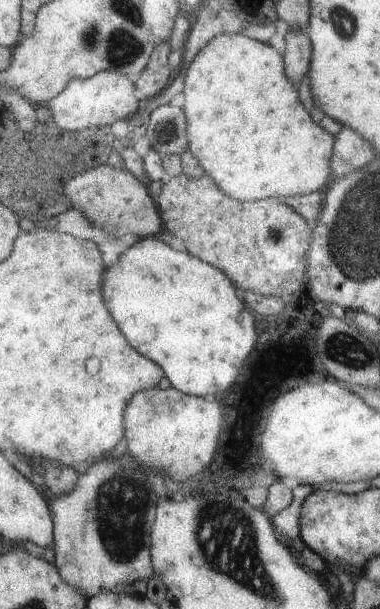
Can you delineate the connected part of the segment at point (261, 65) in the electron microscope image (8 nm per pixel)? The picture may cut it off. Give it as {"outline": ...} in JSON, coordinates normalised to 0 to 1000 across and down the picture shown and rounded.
{"outline":[[[632,54],[582,56],[539,76],[511,97],[489,120],[484,133],[484,177],[492,187],[492,225],[497,230],[497,246],[521,259],[521,266],[542,286],[553,286],[571,299],[571,304],[611,327],[653,332],[653,328],[689,328],[711,322],[742,322],[742,325],[768,325],[771,322],[795,322],[834,314],[853,305],[866,286],[866,263],[874,253],[879,225],[847,213],[834,204],[824,202],[805,179],[789,171],[776,144],[761,136],[758,126],[747,122],[747,99],[732,92],[729,80],[711,74],[663,66],[637,59]]]}

